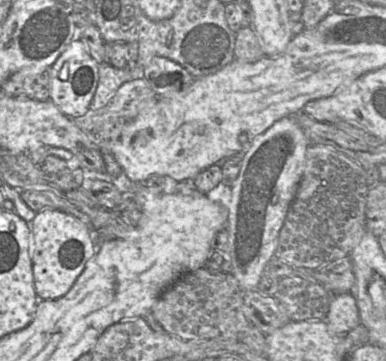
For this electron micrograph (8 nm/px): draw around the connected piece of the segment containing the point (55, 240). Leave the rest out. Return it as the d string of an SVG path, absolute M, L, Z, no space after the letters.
M45 209L36 212L30 231L34 239L32 264L38 300L58 299L69 292L96 253L89 226L65 211Z

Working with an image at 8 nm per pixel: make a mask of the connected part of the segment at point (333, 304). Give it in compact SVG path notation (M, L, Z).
M350 293L334 294L331 296L329 310L325 323L335 335L346 335L360 324L358 308Z

